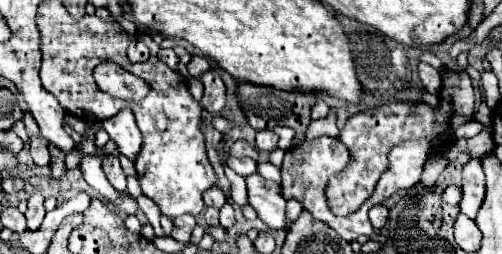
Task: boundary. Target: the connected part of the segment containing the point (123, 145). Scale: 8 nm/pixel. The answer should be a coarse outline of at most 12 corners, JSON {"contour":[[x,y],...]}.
{"contour":[[130,108],[100,122],[118,152],[136,158],[142,134]]}

